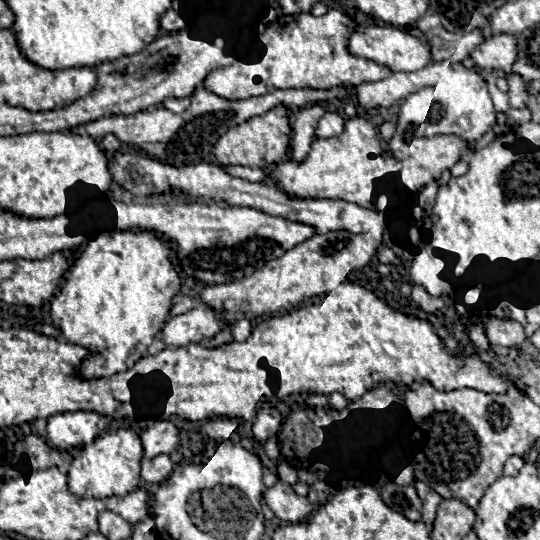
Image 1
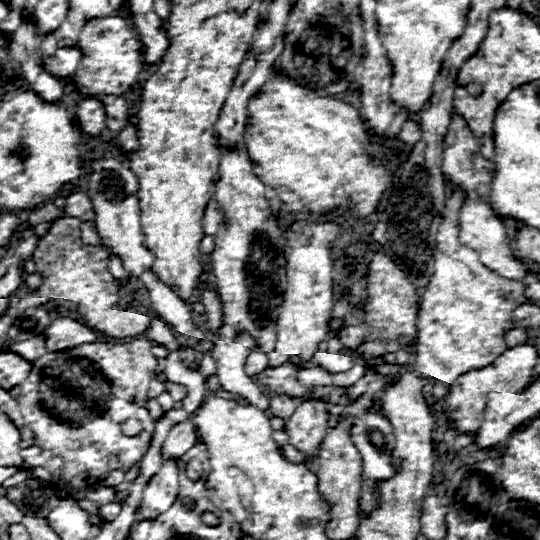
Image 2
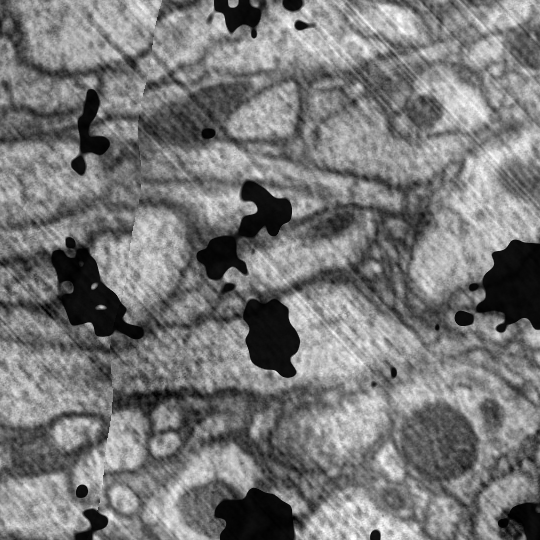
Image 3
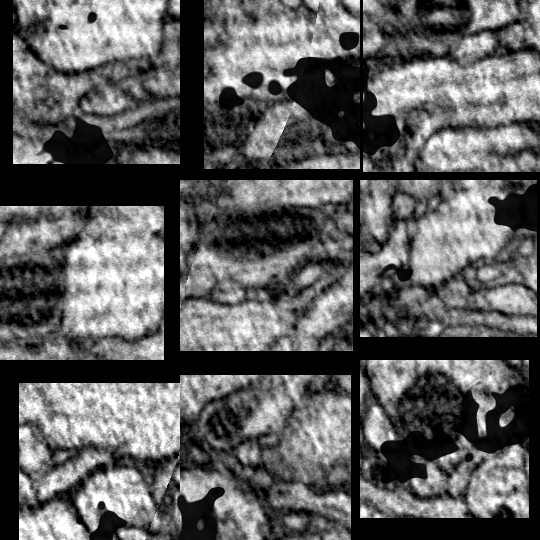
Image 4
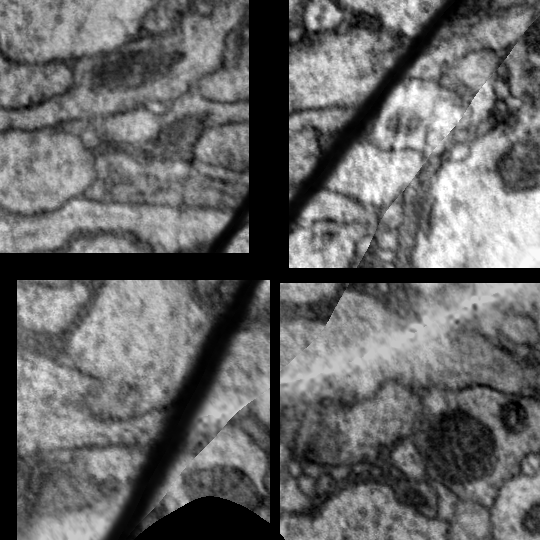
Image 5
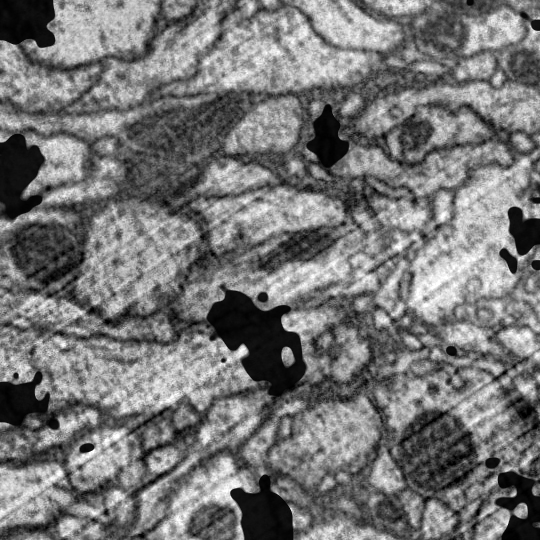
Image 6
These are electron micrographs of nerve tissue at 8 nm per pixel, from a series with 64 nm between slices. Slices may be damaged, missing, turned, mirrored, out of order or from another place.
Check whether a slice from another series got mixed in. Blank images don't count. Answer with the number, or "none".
none

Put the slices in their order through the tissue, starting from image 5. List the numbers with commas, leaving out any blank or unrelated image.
5, 1, 3, 6, 2, 4

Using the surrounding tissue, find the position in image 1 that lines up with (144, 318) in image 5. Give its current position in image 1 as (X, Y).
(116, 284)

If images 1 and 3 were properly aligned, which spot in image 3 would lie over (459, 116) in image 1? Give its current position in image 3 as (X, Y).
(453, 114)

